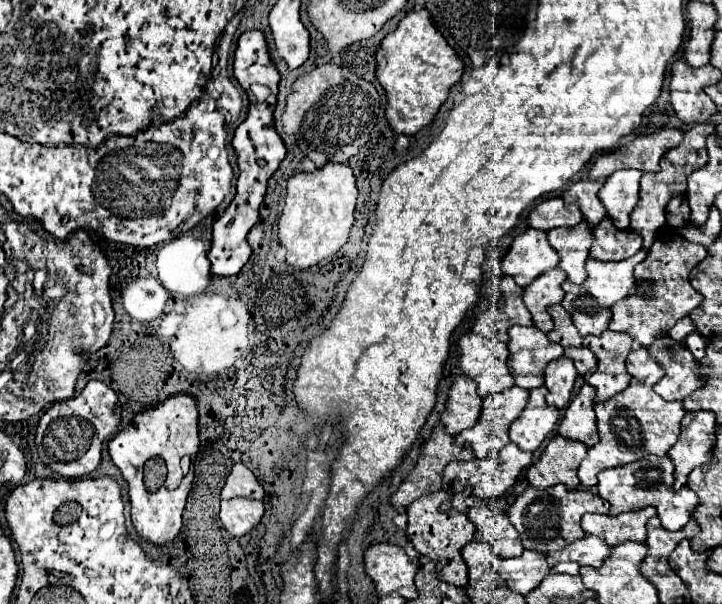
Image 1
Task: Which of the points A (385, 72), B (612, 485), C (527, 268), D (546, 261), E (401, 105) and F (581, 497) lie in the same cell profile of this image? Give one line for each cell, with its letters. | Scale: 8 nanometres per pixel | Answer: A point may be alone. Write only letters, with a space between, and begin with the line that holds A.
A E
B
C D
F

